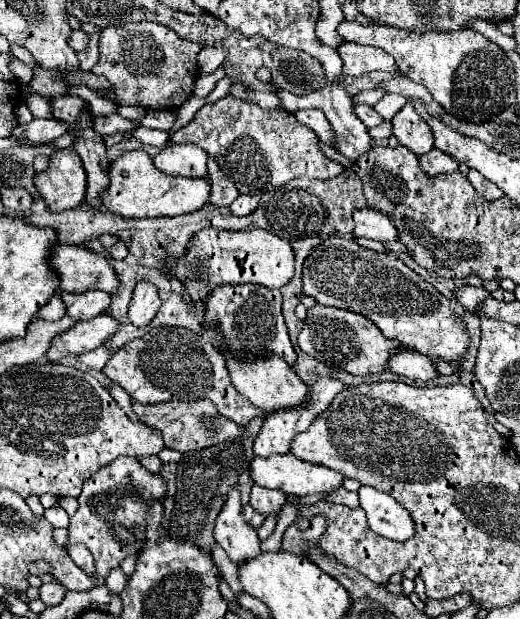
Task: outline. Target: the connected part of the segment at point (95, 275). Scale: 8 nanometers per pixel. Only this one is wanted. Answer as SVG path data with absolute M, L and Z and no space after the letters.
M54 245L50 267L58 275L60 291L84 293L88 289L100 289L112 293L118 287L118 279L108 261L86 247Z

